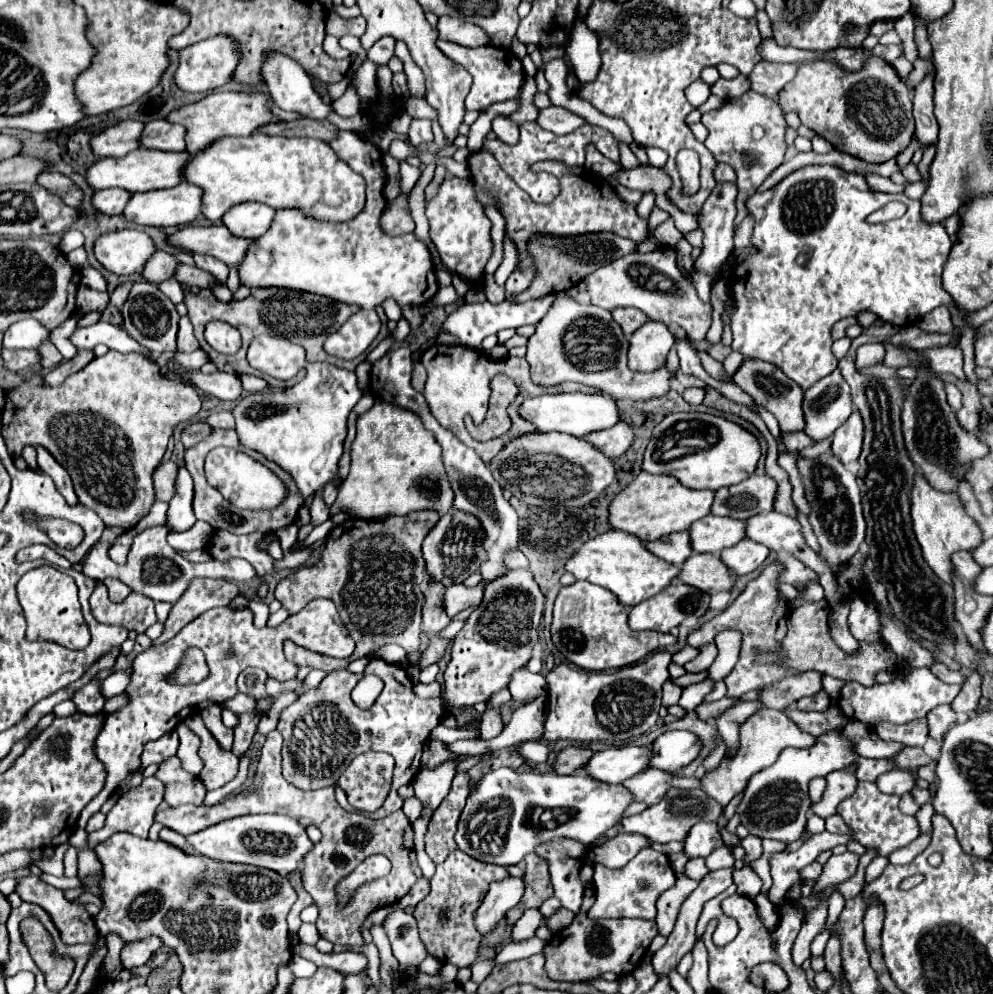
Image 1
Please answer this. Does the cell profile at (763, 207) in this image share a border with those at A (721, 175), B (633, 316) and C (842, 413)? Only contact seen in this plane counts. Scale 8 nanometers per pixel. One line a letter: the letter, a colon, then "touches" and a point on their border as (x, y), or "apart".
A: apart
B: apart
C: touches (821, 378)

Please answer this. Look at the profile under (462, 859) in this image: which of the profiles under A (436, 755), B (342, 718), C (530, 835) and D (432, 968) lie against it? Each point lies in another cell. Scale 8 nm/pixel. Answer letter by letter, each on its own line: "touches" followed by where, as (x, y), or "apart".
A: apart
B: apart
C: touches (480, 859)
D: touches (435, 958)

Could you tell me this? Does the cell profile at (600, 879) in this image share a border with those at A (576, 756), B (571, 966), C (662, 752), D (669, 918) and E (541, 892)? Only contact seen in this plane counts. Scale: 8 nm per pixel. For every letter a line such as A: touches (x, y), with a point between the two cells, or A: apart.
A: apart
B: touches (613, 918)
C: apart
D: touches (665, 890)
E: apart

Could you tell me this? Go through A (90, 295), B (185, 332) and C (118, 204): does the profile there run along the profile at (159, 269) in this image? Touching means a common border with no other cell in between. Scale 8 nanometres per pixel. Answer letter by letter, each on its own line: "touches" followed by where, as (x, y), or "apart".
A: apart
B: apart
C: apart

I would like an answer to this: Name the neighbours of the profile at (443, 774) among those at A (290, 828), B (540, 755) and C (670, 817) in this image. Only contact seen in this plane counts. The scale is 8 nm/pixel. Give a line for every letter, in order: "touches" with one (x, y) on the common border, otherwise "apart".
A: apart
B: apart
C: apart

